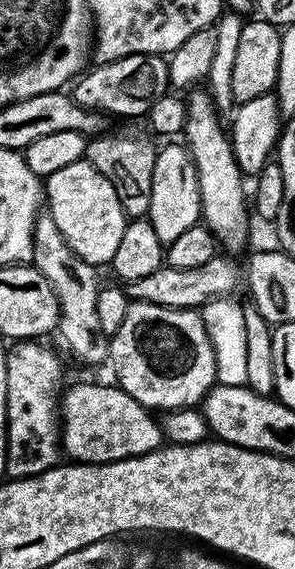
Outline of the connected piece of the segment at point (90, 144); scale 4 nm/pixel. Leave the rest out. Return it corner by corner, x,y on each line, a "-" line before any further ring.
114,131
88,138
85,158
93,165
93,169
97,169
97,173
105,173
105,177
113,181
113,189
117,189
117,197
121,197
123,212
131,219
141,219
146,216
149,201
153,198
157,143
154,143
156,140
150,134
130,135
127,131

